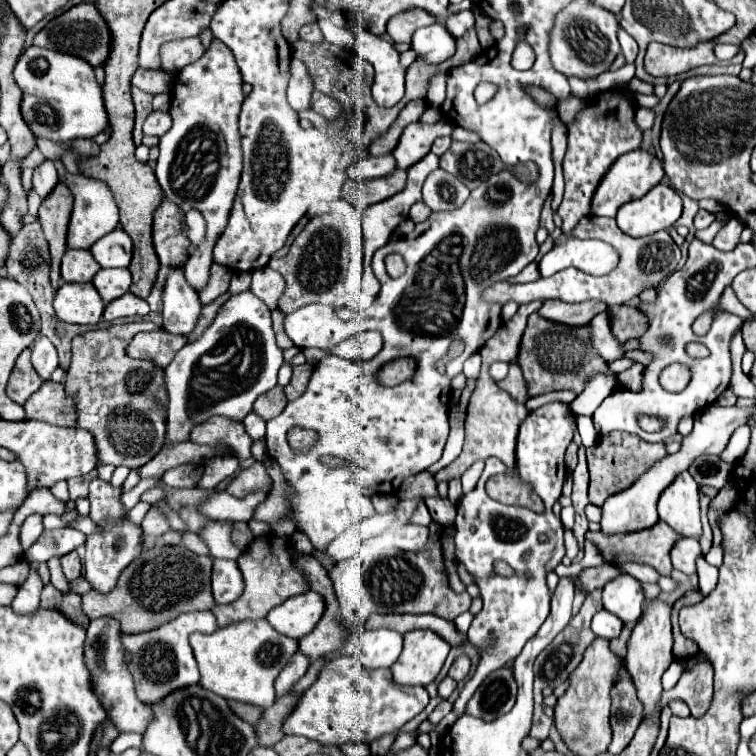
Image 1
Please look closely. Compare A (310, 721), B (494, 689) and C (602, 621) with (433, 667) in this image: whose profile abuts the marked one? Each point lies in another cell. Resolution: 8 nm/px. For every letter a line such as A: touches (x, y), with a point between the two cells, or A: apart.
A: touches (404, 684)
B: apart
C: apart

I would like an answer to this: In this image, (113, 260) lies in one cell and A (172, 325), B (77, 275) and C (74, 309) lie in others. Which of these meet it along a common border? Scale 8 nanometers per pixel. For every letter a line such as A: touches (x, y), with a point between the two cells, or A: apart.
A: apart
B: touches (95, 258)
C: apart

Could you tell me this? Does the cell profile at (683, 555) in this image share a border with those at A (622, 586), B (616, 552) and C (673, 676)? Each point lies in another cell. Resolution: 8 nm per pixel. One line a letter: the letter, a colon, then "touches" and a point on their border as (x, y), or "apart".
A: apart
B: touches (671, 551)
C: apart

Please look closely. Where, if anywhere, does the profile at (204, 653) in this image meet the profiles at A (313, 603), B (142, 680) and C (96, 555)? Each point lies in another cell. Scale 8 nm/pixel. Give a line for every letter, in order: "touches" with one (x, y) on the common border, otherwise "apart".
A: touches (279, 632)
B: touches (193, 651)
C: apart

